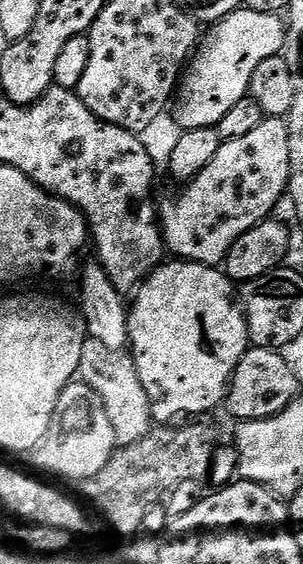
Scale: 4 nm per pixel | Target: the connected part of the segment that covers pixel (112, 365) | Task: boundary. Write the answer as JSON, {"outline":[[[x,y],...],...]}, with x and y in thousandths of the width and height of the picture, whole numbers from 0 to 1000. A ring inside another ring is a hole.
{"outline":[[[281,598],[257,670],[297,688],[310,688],[323,702],[337,702],[337,723],[350,723],[350,738],[363,745],[363,754],[376,757],[386,793],[442,787],[505,761],[482,688],[469,688],[469,674],[455,674],[449,649],[419,626],[366,621],[350,617],[350,610]]]}

